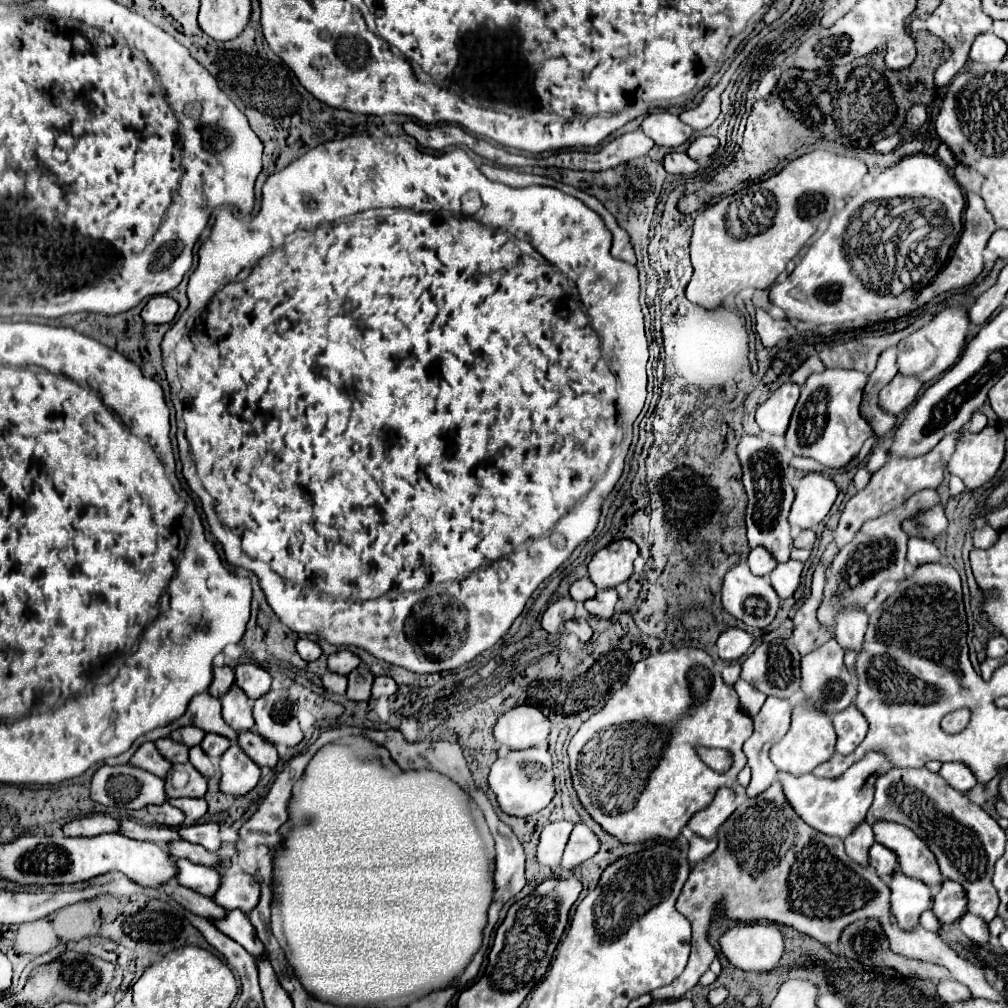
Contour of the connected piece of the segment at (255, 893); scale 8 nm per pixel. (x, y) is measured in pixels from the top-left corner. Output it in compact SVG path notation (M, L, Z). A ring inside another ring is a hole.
M244 872L238 874L224 874L220 878L220 888L216 890L216 896L212 900L220 904L226 910L242 910L250 912L260 898L260 884Z

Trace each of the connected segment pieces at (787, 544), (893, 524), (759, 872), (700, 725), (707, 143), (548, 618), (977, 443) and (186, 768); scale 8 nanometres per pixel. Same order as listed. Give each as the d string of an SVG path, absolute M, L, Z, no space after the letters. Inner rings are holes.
M744 434L740 438L736 454L742 464L742 484L748 494L748 508L746 508L748 544L750 548L756 546L766 548L776 558L776 562L788 562L792 548L788 512L794 502L794 490L790 486L790 466L782 462L780 454L768 444L764 436Z
M916 492L916 496L908 498L900 508L894 508L894 512L888 512L880 518L868 520L860 532L856 534L856 538L844 546L844 550L834 558L832 562L832 572L828 574L826 580L826 588L824 588L824 600L818 608L818 620L822 624L834 626L834 618L836 612L848 604L858 602L862 608L876 596L880 584L884 580L888 580L888 564L906 564L906 546L910 540L910 534L902 528L904 520L912 520L916 530L918 530L918 538L934 542L934 534L924 530L918 522L916 522L916 512L924 510L924 508L932 508L932 504L940 504L938 492Z
M774 782L766 792L756 798L744 800L734 814L718 830L718 848L704 862L698 862L676 902L680 914L692 924L692 952L684 972L664 988L650 992L654 1000L672 1000L686 994L698 984L698 978L708 970L716 958L716 950L708 942L708 928L712 920L722 916L738 922L768 920L776 924L792 926L822 944L832 944L840 938L840 932L864 918L880 920L890 948L906 958L932 962L948 968L952 976L966 984L974 998L986 998L1004 1002L1004 998L984 980L980 966L958 956L938 934L924 930L922 926L906 932L896 924L892 912L888 912L888 884L872 872L872 868L860 866L844 852L840 838L826 836L810 828L786 802L782 786Z
M678 648L648 656L634 664L626 684L612 694L606 706L590 716L568 744L568 764L578 800L586 812L602 826L604 832L622 844L642 844L646 840L676 840L688 820L704 810L718 788L734 786L736 774L744 768L746 756L742 744L752 734L752 718L740 708L738 694L720 674L714 672L712 658L700 648ZM692 684L700 684L700 698L694 696ZM696 746L724 748L732 754L728 772L718 774L708 768L696 754Z
M698 136L688 148L688 156L694 158L694 160L700 160L700 158L706 158L706 156L714 154L716 148L718 148L718 138L714 138L714 136Z
M560 598L556 602L552 602L546 612L542 614L542 628L548 632L548 634L556 634L558 628L574 618L574 612L576 612L576 602L572 598Z
M986 426L980 434L966 430L957 442L955 452L946 470L952 476L958 476L966 484L966 490L976 490L994 477L1004 460L1004 456L1004 432L1002 432L1000 426Z
M176 764L170 768L168 776L166 776L166 796L168 798L202 798L206 794L208 788L208 780L204 776L200 776L200 772L196 772L196 768L192 768L192 764Z

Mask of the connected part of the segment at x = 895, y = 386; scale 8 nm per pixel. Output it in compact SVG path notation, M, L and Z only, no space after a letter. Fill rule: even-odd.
M896 376L880 390L880 410L898 416L900 412L904 412L912 406L920 388L922 388L920 380Z

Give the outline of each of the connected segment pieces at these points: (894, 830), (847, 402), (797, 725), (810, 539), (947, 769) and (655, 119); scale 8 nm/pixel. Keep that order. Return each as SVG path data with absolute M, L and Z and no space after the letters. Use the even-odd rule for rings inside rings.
M894 822L874 824L872 832L874 832L876 842L880 842L886 848L890 848L892 852L896 852L900 870L906 876L916 878L932 888L938 888L942 884L944 878L940 874L936 858L932 856L932 852L928 852L928 848L926 848L924 840L920 840L920 836L912 834L908 828L894 824Z
M824 370L812 374L800 392L800 400L792 414L786 432L786 450L794 456L804 456L820 462L826 468L842 468L858 456L862 444L874 434L870 424L860 416L862 390L866 386L866 374L858 370Z
M802 700L792 710L792 726L790 726L788 734L778 744L772 746L770 758L772 758L774 766L782 772L790 772L796 776L808 774L818 764L826 762L834 754L834 744L836 744L836 732L832 728L830 716L822 708L812 706L810 700Z
M804 530L804 532L794 540L794 548L806 548L806 550L812 550L814 540L816 540L814 532L812 532L812 530Z
M948 762L942 764L940 772L938 772L948 786L952 786L958 792L968 792L976 786L976 778L972 776L972 772L968 770L968 766L964 766L962 762Z
M658 112L644 118L642 132L658 146L680 146L690 138L692 128L670 112Z

